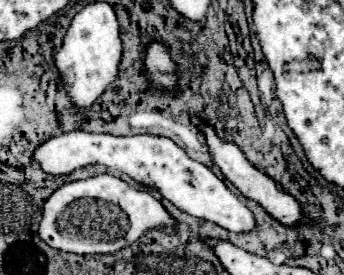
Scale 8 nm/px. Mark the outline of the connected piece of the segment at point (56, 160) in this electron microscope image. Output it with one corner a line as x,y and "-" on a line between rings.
70,131
58,137
44,141
36,153
34,161
50,175
68,175
74,169
86,165
106,165
110,169
118,169
132,177
134,181
150,187
174,203
180,211
186,211
198,219
212,221
228,231
244,233
254,229
254,217
250,209
218,179
206,165
190,159
184,149
180,149
172,139
160,135
130,135
130,137
116,137
108,133
86,133
86,131

